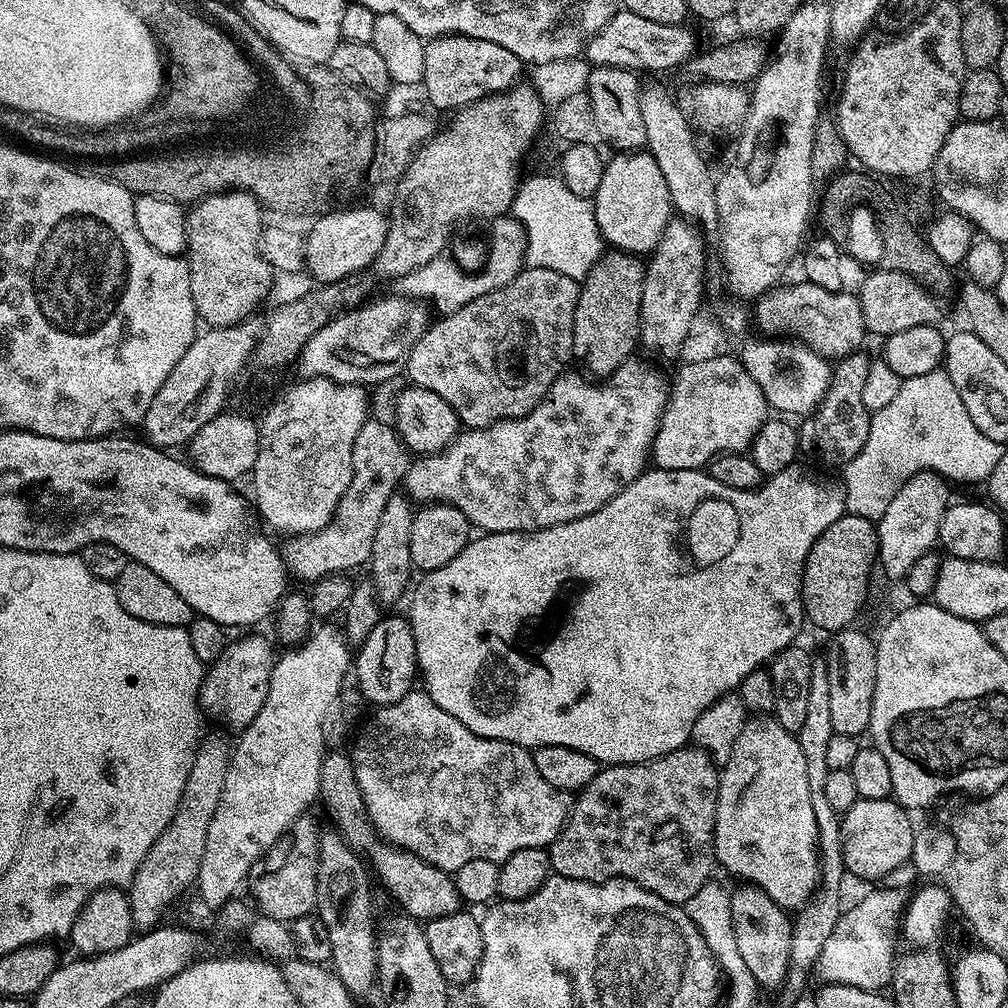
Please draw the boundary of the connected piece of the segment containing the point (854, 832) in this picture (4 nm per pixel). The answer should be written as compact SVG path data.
M895 799L861 800L854 802L850 810L843 813L840 821L844 867L860 880L883 881L890 870L909 863L914 846L914 827L909 813Z

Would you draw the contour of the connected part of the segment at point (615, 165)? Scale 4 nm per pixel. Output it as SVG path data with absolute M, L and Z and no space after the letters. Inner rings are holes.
M647 150L617 151L615 155L613 160L609 159L605 163L602 182L598 185L594 197L598 230L600 235L604 237L605 245L621 252L630 252L633 256L643 257L656 249L662 238L662 230L666 230L668 221L673 219L674 209L670 190L667 189L666 180L663 178L657 162Z

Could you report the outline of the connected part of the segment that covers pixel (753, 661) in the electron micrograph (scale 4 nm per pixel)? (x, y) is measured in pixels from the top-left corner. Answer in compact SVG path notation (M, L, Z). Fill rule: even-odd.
M800 462L793 464L790 469L790 476L788 472L779 472L767 477L760 487L755 490L750 488L738 490L734 486L722 486L722 482L718 482L704 470L695 468L690 470L666 470L665 468L653 467L651 470L645 470L638 479L626 485L614 498L610 498L610 502L606 502L606 506L594 510L594 514L586 514L577 520L562 522L558 526L539 528L537 532L490 532L469 539L468 545L460 551L458 558L450 558L450 562L446 562L446 566L442 566L433 572L423 573L419 577L421 580L418 581L419 579L417 579L415 581L415 584L417 583L416 589L414 589L415 584L411 589L411 592L413 591L412 601L408 604L406 619L414 634L416 667L419 679L422 681L423 691L427 692L428 697L435 704L442 706L442 710L446 710L446 714L454 714L454 718L458 718L458 722L462 722L462 726L466 726L474 734L478 734L482 738L510 742L529 750L535 750L542 746L570 746L570 750L582 750L582 754L590 754L590 758L594 758L597 765L600 766L641 764L647 760L665 756L674 750L685 747L691 741L694 722L698 722L701 714L718 698L735 693L739 689L742 678L746 678L746 674L750 674L756 668L765 667L783 648L793 647L795 640L792 639L799 634L800 627L806 624L802 592L804 563L807 560L807 555L810 554L811 547L818 541L822 532L832 522L836 522L840 516L845 514L847 490L843 479L836 477L835 480L832 477L835 475L825 474L812 466L803 468L802 464ZM791 476L792 504L788 501L788 478Z

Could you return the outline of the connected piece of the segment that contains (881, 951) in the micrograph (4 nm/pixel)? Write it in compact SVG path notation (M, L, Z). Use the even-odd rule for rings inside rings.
M876 886L849 909L843 909L833 933L826 938L815 973L823 984L856 986L878 992L891 985L895 968L894 944L903 925L908 896L903 889Z

